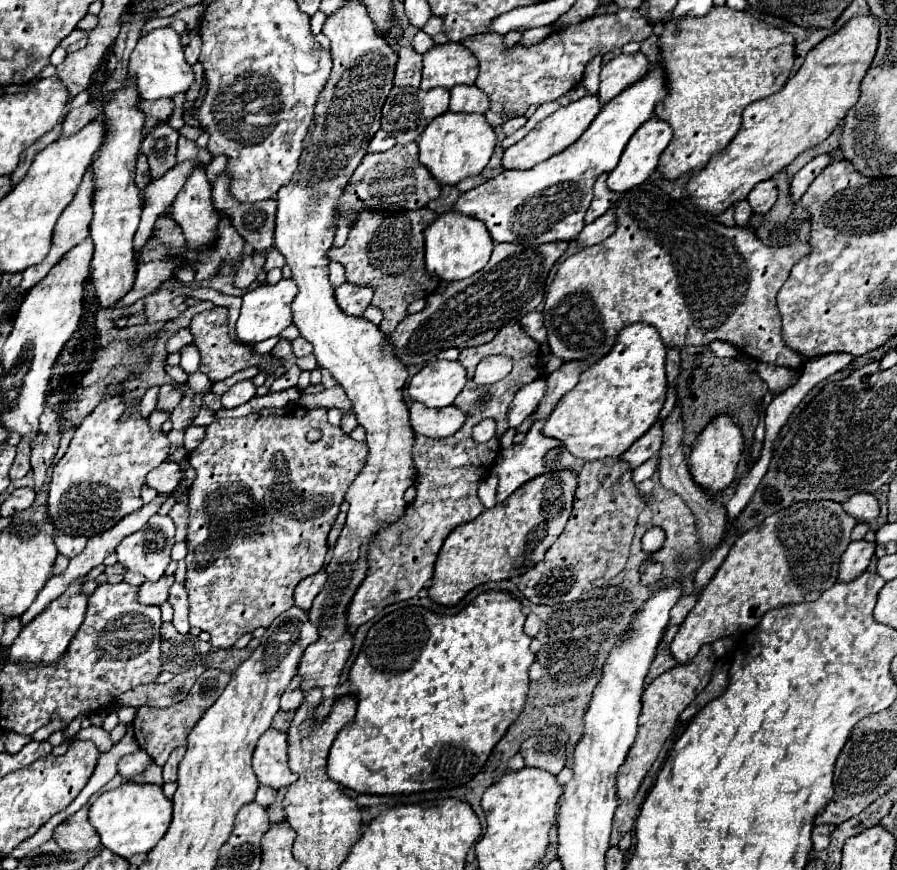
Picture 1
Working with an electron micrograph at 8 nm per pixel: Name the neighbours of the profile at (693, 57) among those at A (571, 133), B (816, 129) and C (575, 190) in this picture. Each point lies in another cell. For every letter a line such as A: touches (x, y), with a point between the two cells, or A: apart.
A: apart
B: touches (740, 124)
C: touches (666, 88)

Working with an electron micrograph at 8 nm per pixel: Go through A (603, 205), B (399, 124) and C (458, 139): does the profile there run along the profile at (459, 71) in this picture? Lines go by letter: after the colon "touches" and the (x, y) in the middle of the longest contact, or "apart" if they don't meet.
A: apart
B: touches (435, 87)
C: apart

